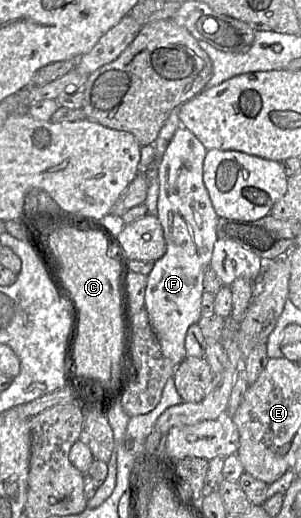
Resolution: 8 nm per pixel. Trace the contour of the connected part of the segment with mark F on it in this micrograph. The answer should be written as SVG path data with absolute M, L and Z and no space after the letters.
M180 126L159 164L158 215L166 242L166 252L147 276L145 305L149 321L164 356L181 364L186 356L188 328L201 319L203 279L210 267L217 235L218 215L203 182L207 149L187 128Z

